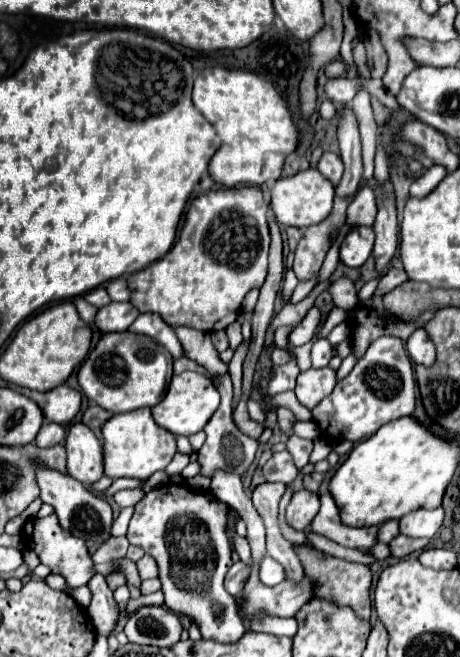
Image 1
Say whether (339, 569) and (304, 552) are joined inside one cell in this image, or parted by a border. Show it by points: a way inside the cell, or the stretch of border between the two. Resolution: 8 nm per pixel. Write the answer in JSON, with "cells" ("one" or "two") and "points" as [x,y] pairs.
{"cells":"one","points":[[322,565]]}

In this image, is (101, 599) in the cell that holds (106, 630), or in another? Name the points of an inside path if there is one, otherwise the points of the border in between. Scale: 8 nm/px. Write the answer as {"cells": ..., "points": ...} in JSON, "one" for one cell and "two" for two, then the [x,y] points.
{"cells":"one","points":[[106,614]]}

